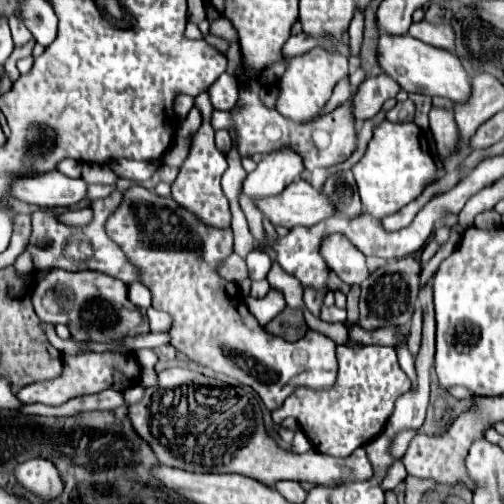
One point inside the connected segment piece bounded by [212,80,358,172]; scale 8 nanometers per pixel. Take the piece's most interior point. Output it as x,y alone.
330,140

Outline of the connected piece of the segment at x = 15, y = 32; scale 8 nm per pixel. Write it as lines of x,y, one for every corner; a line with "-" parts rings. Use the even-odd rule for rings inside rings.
18,18
10,20
10,30
12,30
12,38
14,38
14,44
16,44
16,46
24,46
24,44
28,44
28,42
32,40
30,32
28,32
26,26
22,24
22,20
18,20

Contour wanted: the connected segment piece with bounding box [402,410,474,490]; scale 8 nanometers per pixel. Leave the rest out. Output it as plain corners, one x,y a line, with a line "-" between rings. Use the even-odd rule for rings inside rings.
468,410
452,424
452,428
442,438
414,436
414,440
408,446
402,462
406,466
408,476
432,478
432,480
442,482
442,484
462,482
464,486
468,486
472,490
474,484
470,484
470,480
466,476
466,468
464,468
464,458
466,458
466,452
468,452
472,442
474,442
474,410

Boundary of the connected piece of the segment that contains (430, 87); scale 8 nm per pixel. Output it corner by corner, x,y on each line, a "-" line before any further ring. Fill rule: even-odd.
380,36
378,38
378,62
382,70
398,80
402,84
402,90
408,94
426,94
426,96
442,96
452,100
454,104
466,102
472,94
472,82
470,74
462,66
462,60
446,52
442,48
434,48
430,44
422,44
420,40
414,40
412,36

